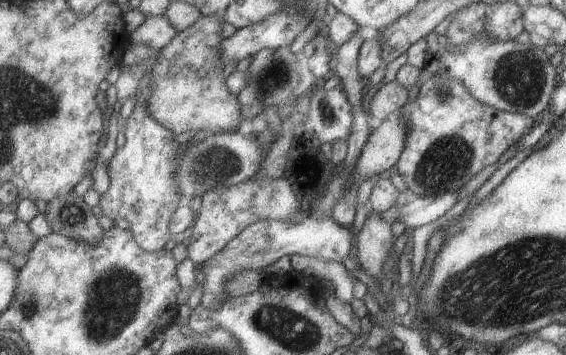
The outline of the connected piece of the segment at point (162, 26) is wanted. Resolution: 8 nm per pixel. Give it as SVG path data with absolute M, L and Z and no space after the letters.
M162 16L147 17L134 31L129 33L130 43L142 44L159 50L178 32Z

